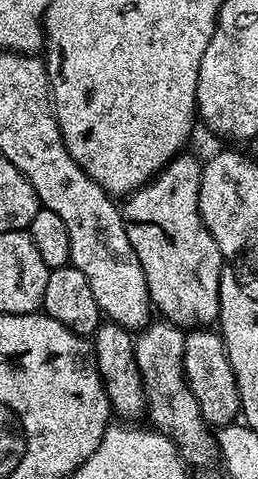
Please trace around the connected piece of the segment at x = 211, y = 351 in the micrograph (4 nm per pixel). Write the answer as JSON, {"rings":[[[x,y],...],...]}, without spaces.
{"rings":[[[207,327],[186,333],[184,371],[188,387],[192,395],[196,395],[196,403],[200,403],[200,411],[207,425],[221,427],[235,424],[239,420],[242,400],[236,383],[236,375],[232,371],[232,363],[226,354],[226,344],[222,342],[221,332]]]}

